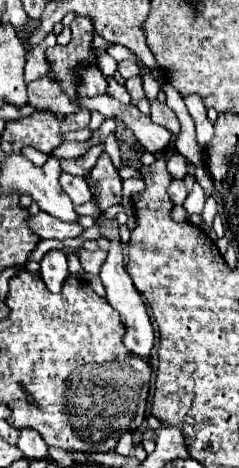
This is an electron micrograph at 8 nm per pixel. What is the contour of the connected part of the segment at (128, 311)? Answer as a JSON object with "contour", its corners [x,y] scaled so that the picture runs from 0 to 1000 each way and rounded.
{"contour":[[[414,459],[414,464],[397,464],[397,481],[414,485],[423,506],[439,506],[439,511],[464,515],[464,528],[456,528],[456,536],[448,536],[448,553],[439,553],[431,571],[423,571],[414,592],[423,592],[431,613],[439,613],[439,622],[448,622],[448,643],[464,647],[473,660],[498,665],[498,673],[506,673],[523,699],[531,699],[531,712],[523,712],[515,733],[523,733],[523,741],[531,741],[548,754],[582,759],[590,767],[623,767],[623,754],[632,754],[640,729],[649,729],[640,694],[632,694],[632,682],[623,682],[623,673],[615,673],[615,656],[607,656],[582,622],[556,613],[556,605],[548,605],[548,596],[540,596],[531,579],[523,579],[523,562],[515,562],[515,545],[506,545],[498,476],[490,476],[490,468],[431,468],[431,464]]]}

